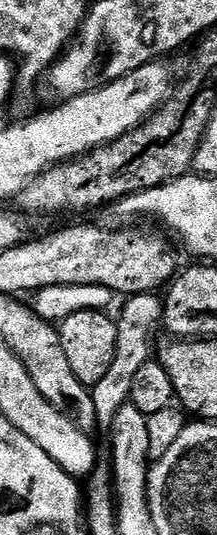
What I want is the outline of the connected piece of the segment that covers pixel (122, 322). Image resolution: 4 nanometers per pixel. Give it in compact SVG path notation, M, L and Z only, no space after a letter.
M156 293L133 295L123 300L124 308L116 319L118 345L114 361L110 363L106 377L102 377L102 381L98 381L90 389L94 397L96 418L101 428L111 428L120 410L129 406L134 389L134 377L142 370L142 365L146 365L153 358L152 338L156 335L156 327L158 331L158 324L164 318L164 302L165 300Z

